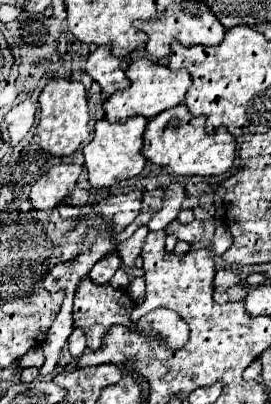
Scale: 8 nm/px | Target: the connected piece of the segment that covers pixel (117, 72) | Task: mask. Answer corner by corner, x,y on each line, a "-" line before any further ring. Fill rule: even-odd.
97,46
95,52
89,54
85,70
103,88
107,96
129,86
129,78
123,70
123,60
115,58
109,46

